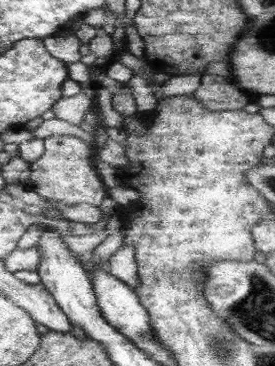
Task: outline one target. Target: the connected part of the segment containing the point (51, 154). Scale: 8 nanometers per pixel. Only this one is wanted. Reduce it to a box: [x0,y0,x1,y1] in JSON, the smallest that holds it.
[24,136,108,206]

